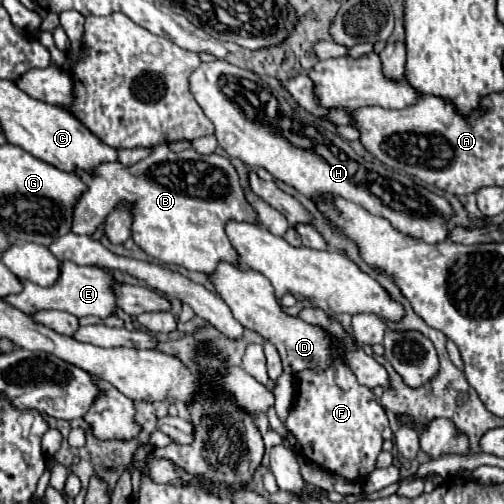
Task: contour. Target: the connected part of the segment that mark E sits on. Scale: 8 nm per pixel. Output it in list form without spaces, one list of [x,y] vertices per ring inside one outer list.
[[[62,263],[62,275],[54,287],[40,287],[36,283],[22,281],[24,289],[18,295],[8,295],[4,301],[14,305],[16,309],[24,313],[34,313],[34,311],[48,311],[48,309],[58,309],[58,311],[68,311],[76,317],[108,317],[116,309],[116,293],[114,285],[120,281],[114,277],[112,271],[102,269],[102,267],[82,267],[76,263]]]

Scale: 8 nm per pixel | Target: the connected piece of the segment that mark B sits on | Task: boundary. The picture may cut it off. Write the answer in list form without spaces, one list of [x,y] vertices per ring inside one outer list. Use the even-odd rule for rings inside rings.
[[[156,145],[146,159],[138,161],[132,167],[122,167],[116,161],[100,165],[94,175],[86,173],[78,175],[88,185],[88,191],[78,199],[74,207],[72,233],[92,235],[94,229],[108,217],[108,213],[114,207],[118,207],[120,201],[130,201],[134,203],[132,237],[136,245],[142,247],[150,257],[166,265],[180,265],[186,267],[188,271],[202,271],[208,275],[216,271],[218,263],[236,263],[238,267],[242,267],[240,261],[236,259],[236,251],[232,251],[232,243],[228,243],[228,235],[224,235],[224,223],[228,223],[228,219],[236,219],[258,225],[258,215],[252,209],[252,205],[246,201],[238,181],[238,173],[228,157],[222,157],[218,153],[200,155],[194,149],[184,149],[180,153],[174,153],[170,151],[168,145]]]

